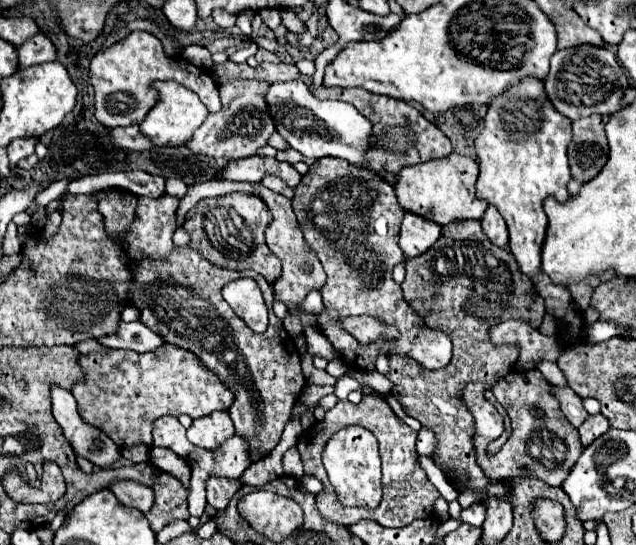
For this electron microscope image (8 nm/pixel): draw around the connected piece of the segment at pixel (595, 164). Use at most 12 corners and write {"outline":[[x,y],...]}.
{"outline":[[607,115],[573,121],[571,195],[607,161]]}

